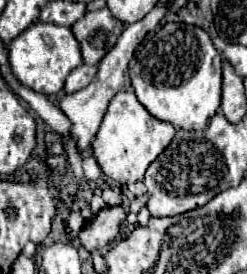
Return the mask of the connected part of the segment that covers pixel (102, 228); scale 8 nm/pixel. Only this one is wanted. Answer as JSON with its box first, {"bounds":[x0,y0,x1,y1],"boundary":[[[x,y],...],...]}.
{"bounds":[80,206,126,252],"boundary":[[[108,206],[98,212],[94,222],[80,230],[80,244],[92,252],[96,248],[106,248],[126,222],[126,210],[122,206]]]}

